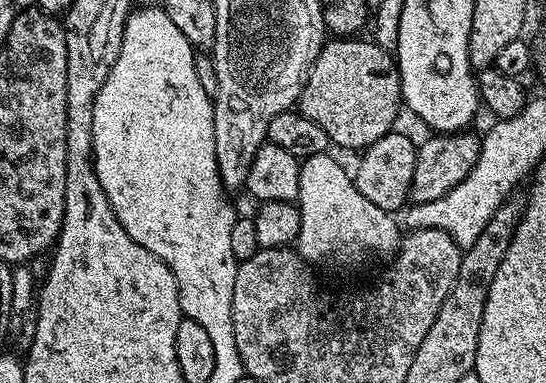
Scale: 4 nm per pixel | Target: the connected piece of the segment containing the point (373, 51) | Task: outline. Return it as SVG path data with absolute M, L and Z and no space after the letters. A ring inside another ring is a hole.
M335 37L322 47L320 56L310 69L308 80L298 97L297 109L312 124L320 124L335 147L343 146L346 150L361 152L371 146L380 136L391 133L395 129L394 121L398 118L398 109L403 109L402 89L398 75L398 63L391 51L380 48L373 40L361 42L361 37Z

